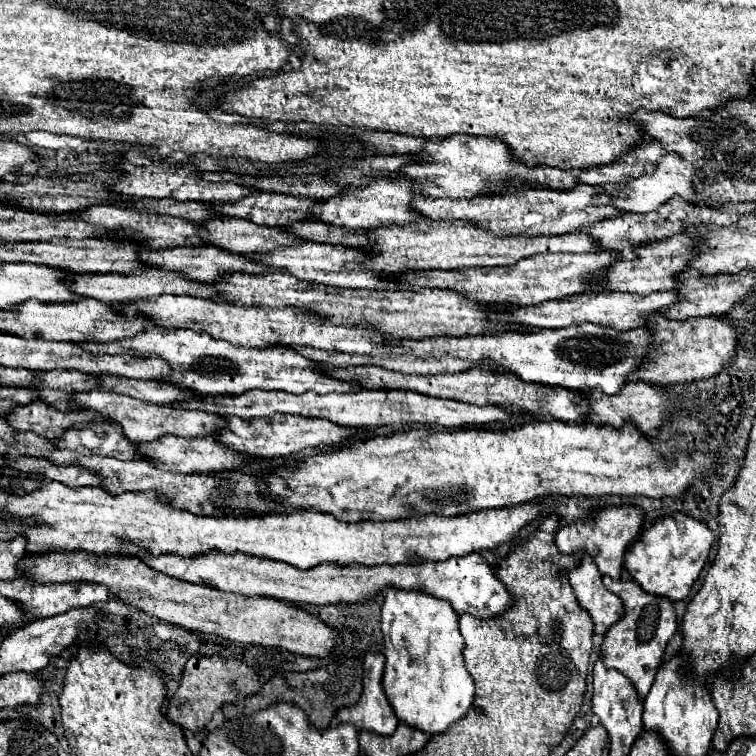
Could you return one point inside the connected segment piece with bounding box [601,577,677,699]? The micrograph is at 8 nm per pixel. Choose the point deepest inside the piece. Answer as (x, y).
(634, 646)

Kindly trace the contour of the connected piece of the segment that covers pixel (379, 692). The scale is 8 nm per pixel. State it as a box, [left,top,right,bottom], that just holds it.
[337,653,399,735]

